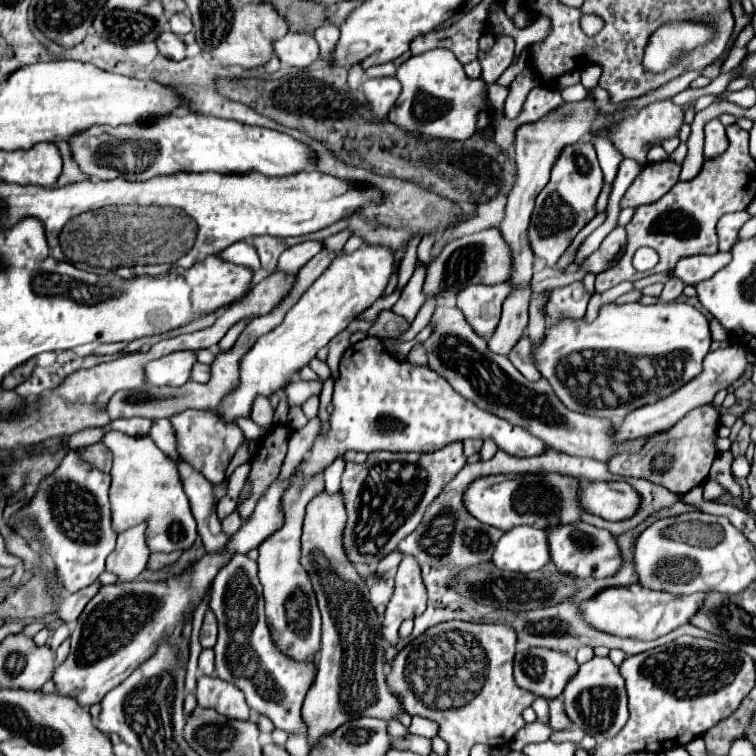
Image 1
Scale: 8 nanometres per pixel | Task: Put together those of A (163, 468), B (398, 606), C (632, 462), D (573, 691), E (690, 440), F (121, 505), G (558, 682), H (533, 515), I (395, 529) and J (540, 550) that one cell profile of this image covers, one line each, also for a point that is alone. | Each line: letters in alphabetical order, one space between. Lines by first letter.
A F
B
C E
D
G
H
I
J

